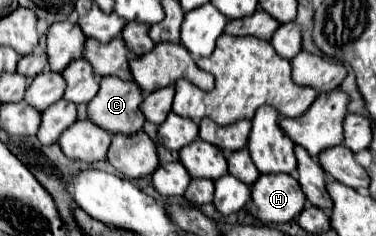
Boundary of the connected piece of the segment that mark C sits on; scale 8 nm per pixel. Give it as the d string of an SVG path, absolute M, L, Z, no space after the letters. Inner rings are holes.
M101 77L97 95L87 103L87 117L109 135L133 135L143 129L145 117L139 109L143 91L133 81Z

